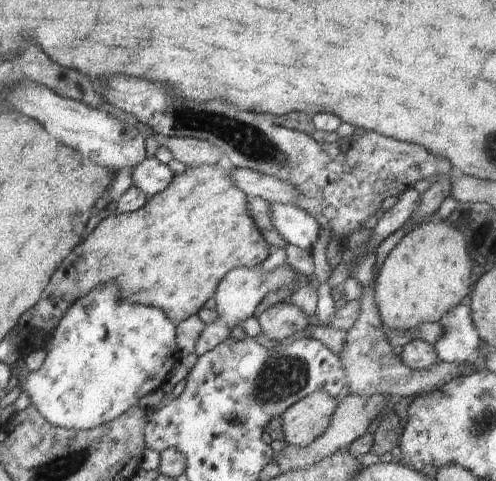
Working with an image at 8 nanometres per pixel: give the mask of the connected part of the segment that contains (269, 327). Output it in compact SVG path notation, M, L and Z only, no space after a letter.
M285 302L275 304L271 308L268 308L257 318L261 326L262 336L268 340L281 341L284 338L292 336L295 332L302 332L310 326L310 315L304 310L294 304L288 304Z

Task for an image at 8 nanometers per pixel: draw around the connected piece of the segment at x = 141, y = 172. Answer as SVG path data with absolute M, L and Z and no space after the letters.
M155 157L146 158L132 172L132 185L143 191L146 197L162 193L173 180L173 171Z

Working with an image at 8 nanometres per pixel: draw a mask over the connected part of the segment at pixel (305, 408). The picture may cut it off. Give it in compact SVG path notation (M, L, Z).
M322 391L290 406L280 416L285 445L308 447L326 431L336 408L336 400Z

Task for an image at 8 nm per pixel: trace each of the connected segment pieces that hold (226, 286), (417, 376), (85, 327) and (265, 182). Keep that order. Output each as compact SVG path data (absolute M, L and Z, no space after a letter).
M285 262L283 266L278 266L272 272L264 272L260 266L256 268L242 267L234 268L218 284L214 293L216 301L215 310L218 312L218 320L211 324L206 324L204 330L196 342L194 352L196 355L202 356L205 352L210 352L212 348L216 348L218 344L224 342L230 336L230 332L235 326L238 326L243 320L254 316L256 307L268 292L278 292L278 290L297 290L296 289L296 270L292 266L288 266Z
M374 270L374 284L370 288L364 288L364 294L360 298L360 316L356 320L356 324L346 334L344 338L344 350L337 356L346 372L347 391L349 394L358 396L372 396L372 394L386 394L386 396L410 398L410 396L418 396L423 394L426 388L436 388L450 380L468 374L468 372L480 372L480 368L472 368L469 362L462 364L454 364L454 362L436 362L434 366L428 370L412 370L408 368L400 357L392 352L392 346L386 340L386 334L382 330L381 316L375 301L375 282L378 274Z
M98 284L88 296L76 300L70 310L64 313L62 320L58 322L56 330L52 332L48 344L45 345L44 350L46 351L46 360L42 364L39 370L28 374L26 372L26 365L24 360L19 359L13 366L20 365L20 374L18 376L20 386L22 391L30 398L31 405L33 405L42 417L52 426L63 427L64 429L73 430L89 430L97 428L102 424L107 424L113 422L114 420L120 419L120 416L127 412L130 408L137 406L139 404L142 396L158 390L162 387L168 380L170 370L174 368L174 364L178 362L183 355L178 350L177 340L176 340L176 324L160 310L160 308L154 308L153 306L142 306L130 304L129 302L120 302L120 288L114 284Z
M231 169L234 185L249 198L259 197L270 204L284 205L295 205L302 200L302 196L299 196L297 189L290 182L249 169Z

